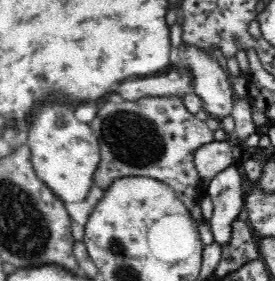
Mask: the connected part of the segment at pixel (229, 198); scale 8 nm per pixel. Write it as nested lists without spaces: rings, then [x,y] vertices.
[[[233,165],[224,168],[209,182],[206,194],[213,203],[209,222],[218,245],[230,241],[232,224],[239,218],[248,193],[244,175]]]

